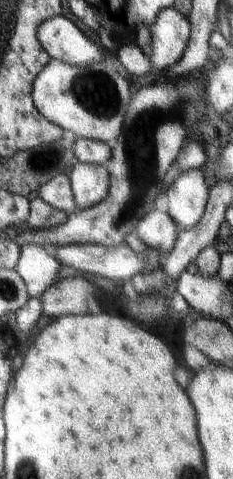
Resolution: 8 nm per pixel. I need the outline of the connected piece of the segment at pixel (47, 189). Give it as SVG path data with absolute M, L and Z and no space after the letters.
M58 174L41 185L38 198L50 204L53 208L65 211L68 215L79 211L71 188L70 178L65 174Z

